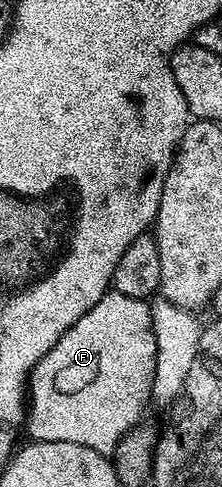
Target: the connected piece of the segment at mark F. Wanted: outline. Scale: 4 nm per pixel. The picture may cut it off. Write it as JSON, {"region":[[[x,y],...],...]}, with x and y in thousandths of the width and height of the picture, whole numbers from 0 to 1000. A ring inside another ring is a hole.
{"region":[[[509,591],[252,706],[135,762],[126,786],[126,848],[108,869],[158,908],[288,903],[306,912],[378,912],[482,936],[509,934],[541,903],[644,864],[640,848],[680,832],[689,780],[703,772],[703,692],[689,682],[676,622],[649,612],[559,608]]]}

